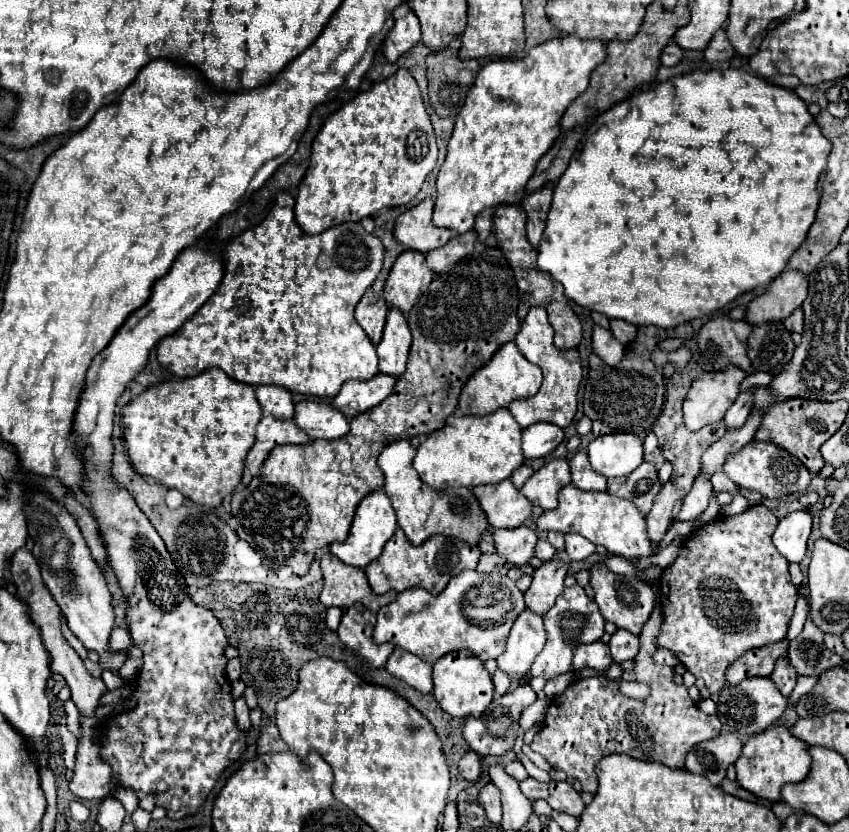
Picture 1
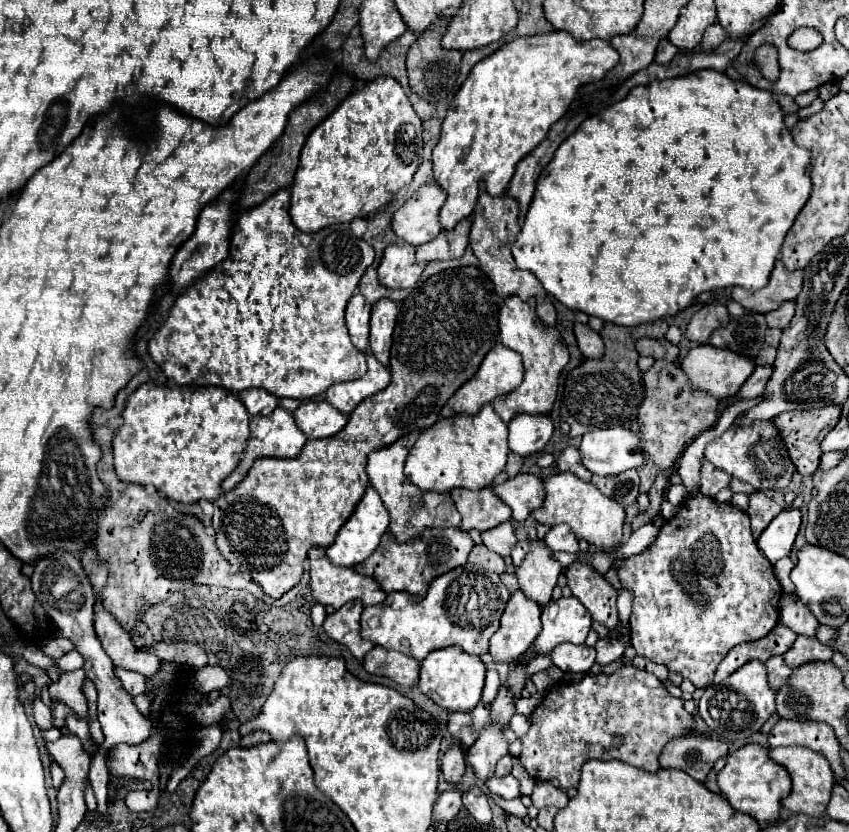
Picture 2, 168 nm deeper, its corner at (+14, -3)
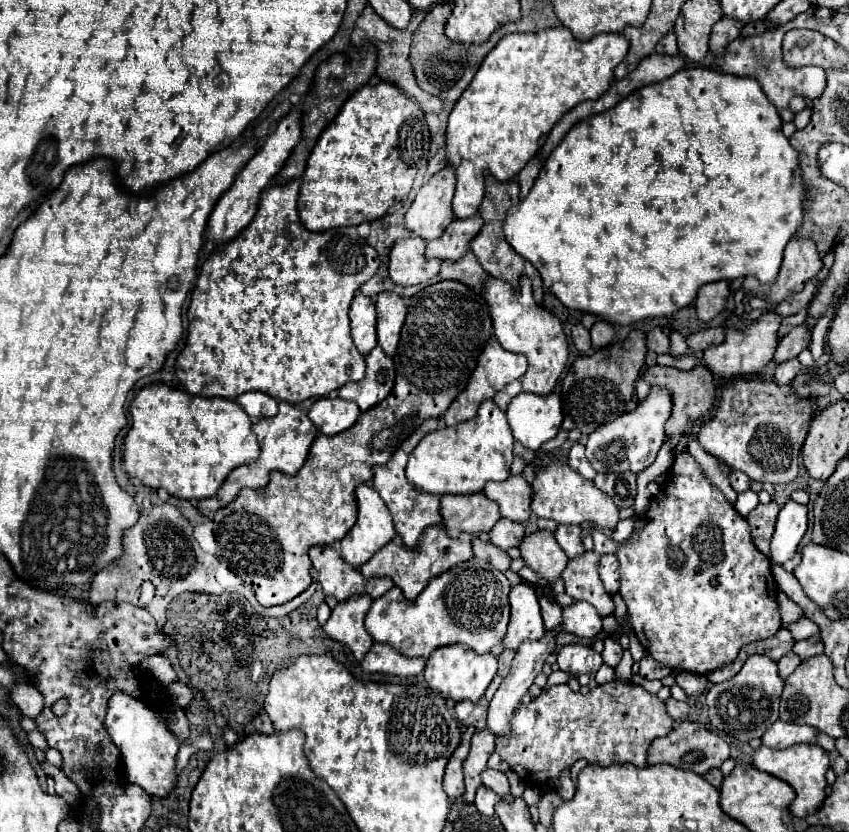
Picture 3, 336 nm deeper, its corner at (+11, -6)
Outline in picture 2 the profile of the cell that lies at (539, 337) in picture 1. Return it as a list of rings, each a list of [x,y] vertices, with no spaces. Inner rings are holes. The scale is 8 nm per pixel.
[[[508,297],[502,307],[500,307],[500,341],[502,345],[506,345],[508,349],[514,349],[522,355],[524,361],[524,381],[520,383],[520,387],[516,387],[514,391],[496,397],[492,401],[494,411],[500,415],[500,419],[504,423],[510,423],[510,419],[514,419],[516,415],[550,415],[554,401],[556,401],[556,393],[558,393],[558,379],[560,373],[564,369],[564,365],[568,363],[568,347],[564,343],[564,339],[560,337],[558,329],[548,329],[540,323],[540,319],[534,313],[534,299],[530,301],[520,301],[518,297]]]

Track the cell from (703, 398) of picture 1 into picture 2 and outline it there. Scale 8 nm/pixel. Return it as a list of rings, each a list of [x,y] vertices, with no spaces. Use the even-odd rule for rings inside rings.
[[[698,345],[688,351],[688,355],[684,357],[680,367],[682,367],[684,375],[688,377],[690,387],[694,391],[708,393],[716,401],[722,401],[722,399],[730,397],[732,393],[736,393],[742,387],[742,383],[750,377],[750,373],[754,371],[754,361],[746,359],[746,357],[738,357],[736,353],[718,349],[714,345]]]

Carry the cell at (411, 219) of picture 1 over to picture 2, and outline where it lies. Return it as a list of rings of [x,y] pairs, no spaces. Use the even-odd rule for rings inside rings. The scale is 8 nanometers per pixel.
[[[436,183],[422,185],[392,217],[392,231],[408,245],[424,245],[440,231],[438,211],[446,195]]]

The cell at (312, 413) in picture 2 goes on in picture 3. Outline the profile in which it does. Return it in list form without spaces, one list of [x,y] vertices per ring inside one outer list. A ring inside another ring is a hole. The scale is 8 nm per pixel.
[[[321,398],[309,410],[309,418],[313,420],[313,424],[317,424],[317,428],[327,436],[351,428],[357,422],[359,414],[359,406],[353,400],[343,398]]]

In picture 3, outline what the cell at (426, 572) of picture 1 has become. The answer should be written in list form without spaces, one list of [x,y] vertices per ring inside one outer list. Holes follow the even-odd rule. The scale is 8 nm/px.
[[[439,524],[439,526],[431,526],[431,528],[425,528],[423,534],[419,536],[419,544],[409,548],[403,544],[401,536],[393,536],[393,540],[381,548],[369,562],[365,562],[359,570],[365,578],[375,578],[375,576],[389,576],[395,586],[399,586],[403,590],[403,596],[407,600],[415,600],[427,586],[427,582],[433,578],[433,576],[439,576],[443,574],[445,570],[453,568],[455,564],[459,562],[465,562],[473,556],[471,552],[471,534],[463,532],[459,538],[451,538],[447,536],[445,528]]]

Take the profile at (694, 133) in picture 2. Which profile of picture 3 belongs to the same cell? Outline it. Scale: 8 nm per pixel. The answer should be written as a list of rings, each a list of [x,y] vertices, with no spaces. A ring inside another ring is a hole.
[[[683,68],[663,82],[631,92],[615,108],[577,122],[545,160],[545,166],[541,168],[531,192],[517,206],[509,208],[503,232],[515,252],[527,258],[539,270],[543,284],[567,308],[601,316],[611,324],[633,324],[649,316],[675,314],[677,310],[689,306],[695,300],[697,290],[709,282],[737,280],[749,274],[757,276],[763,284],[773,282],[783,262],[785,244],[801,226],[803,196],[805,188],[801,182],[797,152],[781,134],[779,112],[765,98],[757,80],[705,68]]]

